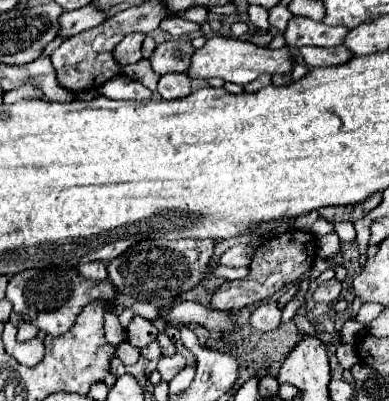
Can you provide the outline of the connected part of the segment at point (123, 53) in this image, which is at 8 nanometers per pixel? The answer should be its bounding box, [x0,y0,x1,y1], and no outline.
[113,34,145,66]

